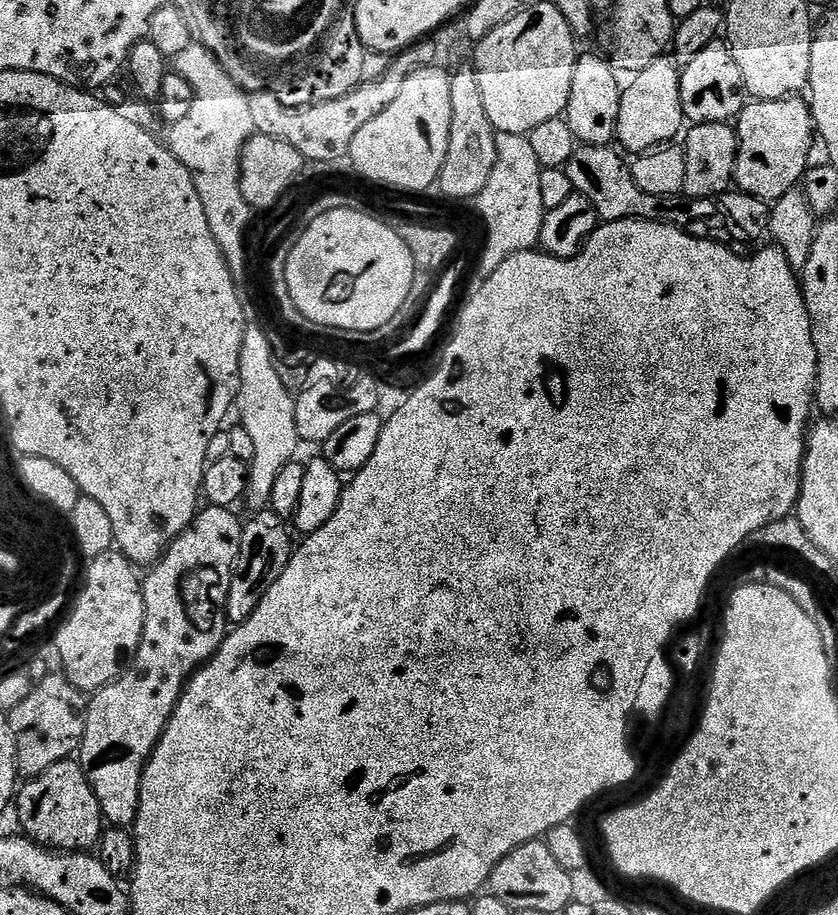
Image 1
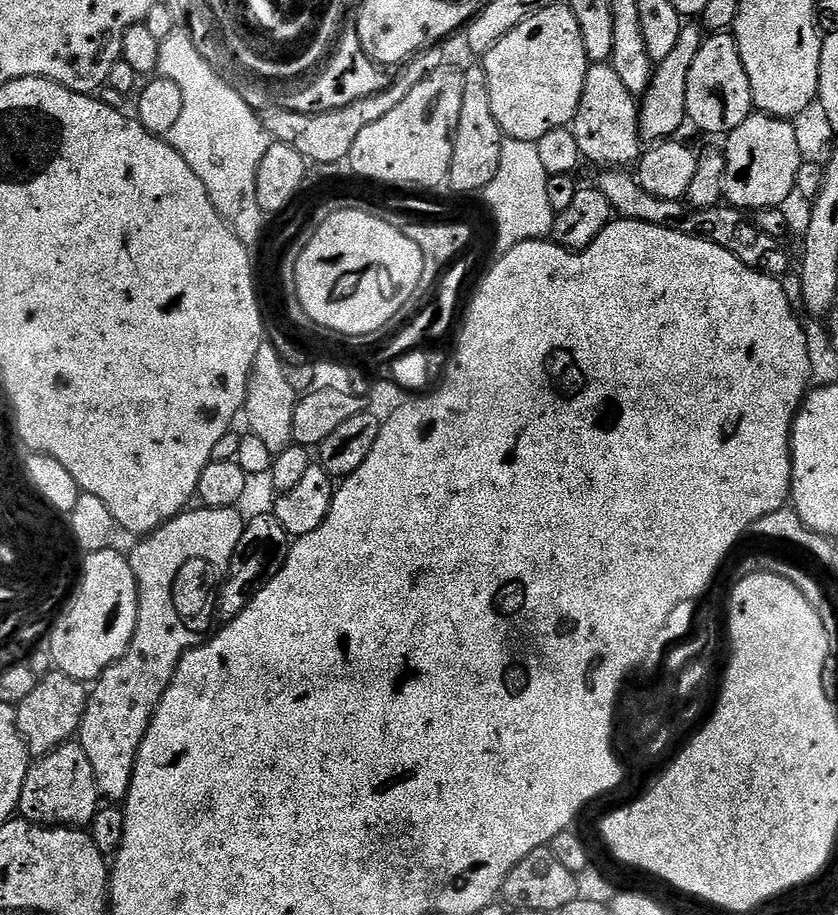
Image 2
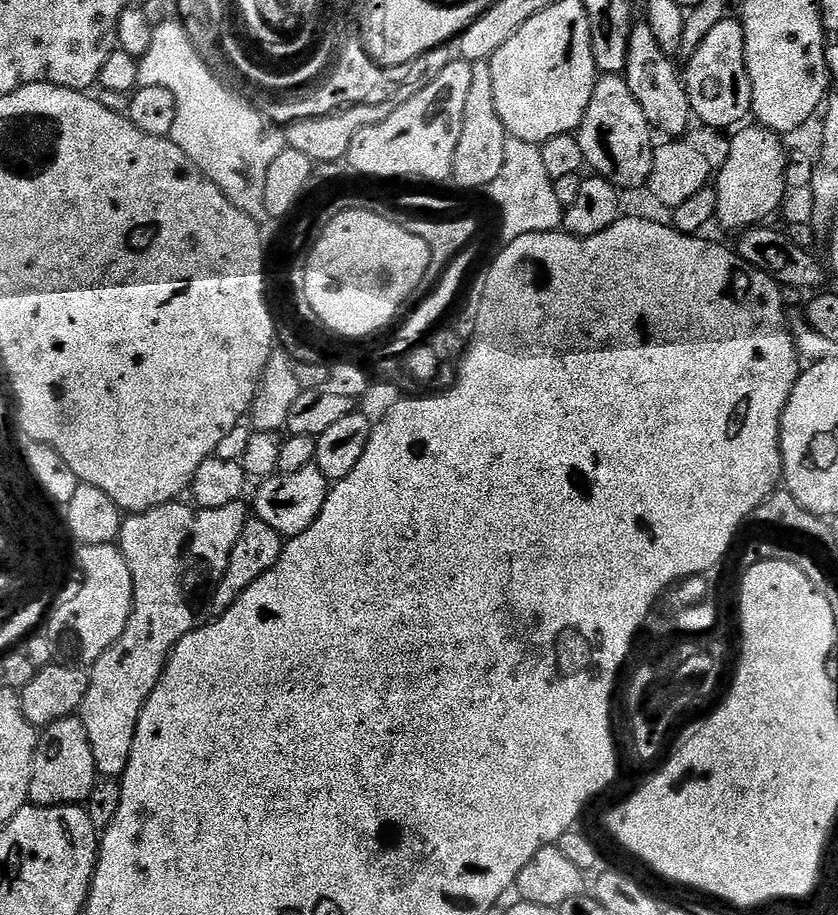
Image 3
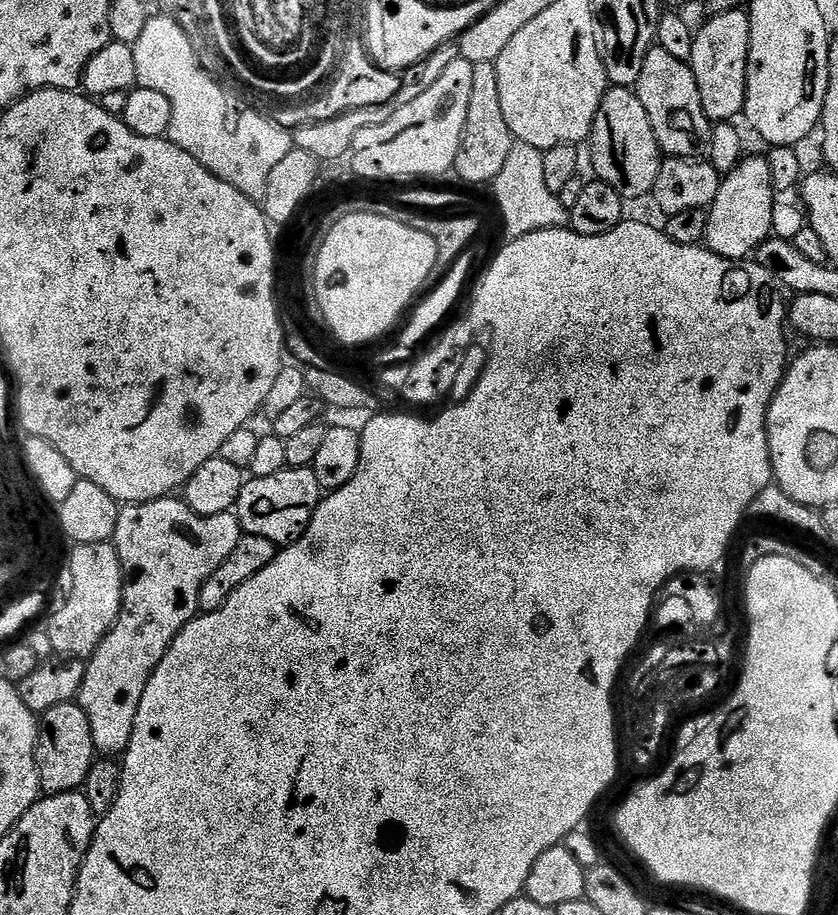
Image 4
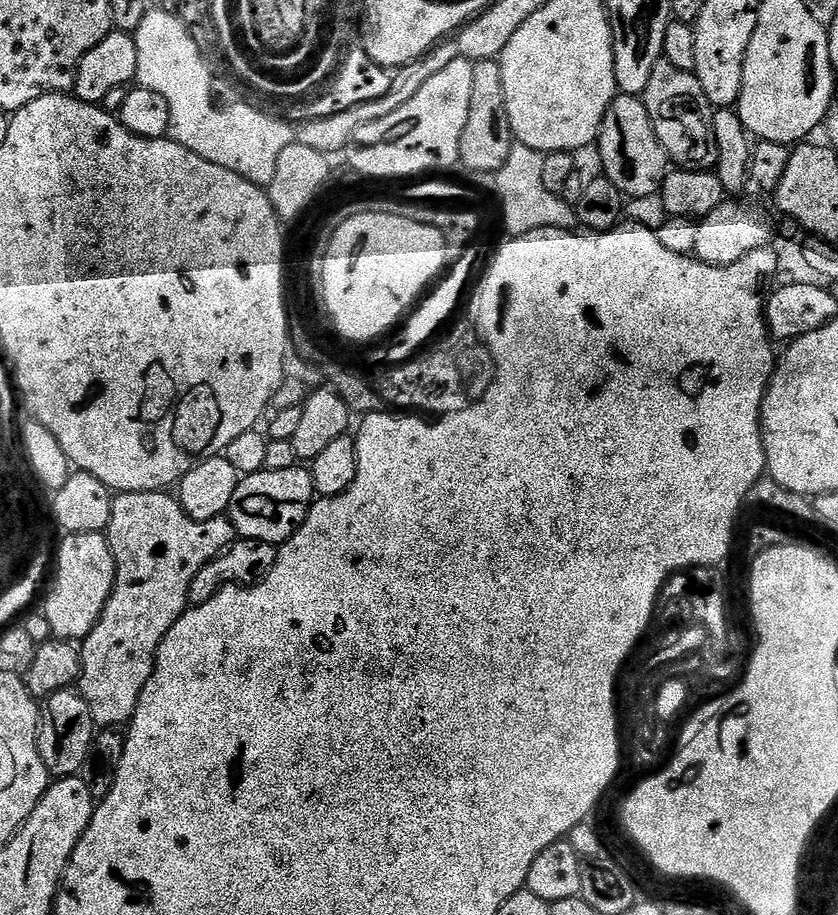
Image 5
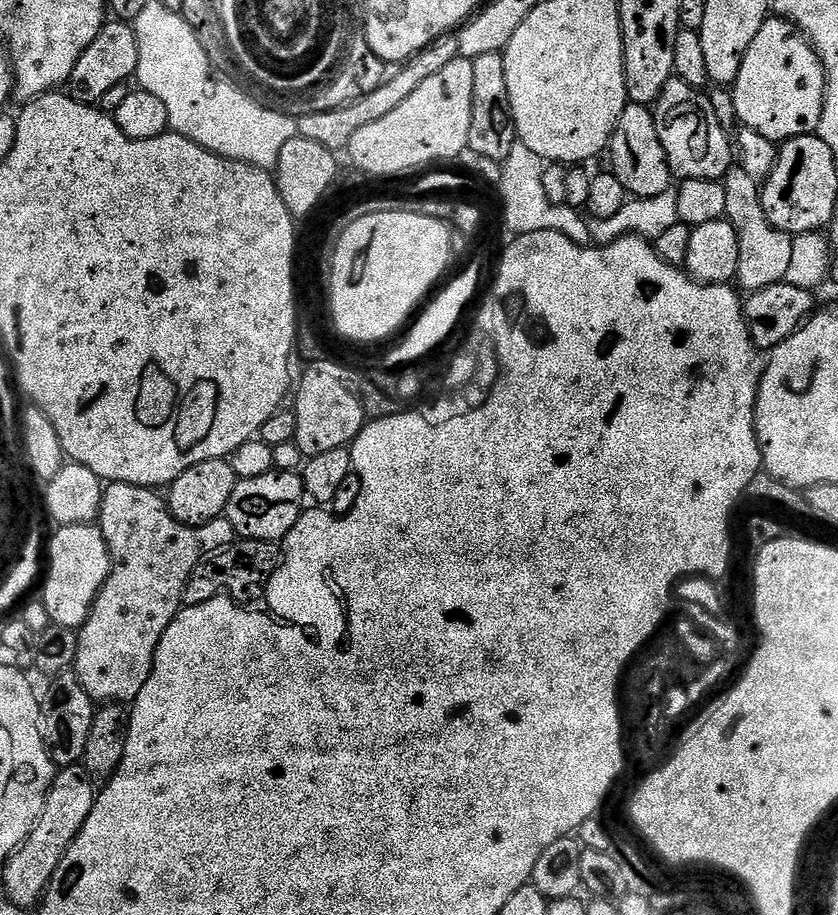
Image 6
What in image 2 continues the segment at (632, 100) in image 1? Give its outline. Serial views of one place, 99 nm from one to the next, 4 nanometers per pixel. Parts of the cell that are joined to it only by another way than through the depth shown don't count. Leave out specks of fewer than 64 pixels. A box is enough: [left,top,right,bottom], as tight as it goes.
[638,22,702,142]

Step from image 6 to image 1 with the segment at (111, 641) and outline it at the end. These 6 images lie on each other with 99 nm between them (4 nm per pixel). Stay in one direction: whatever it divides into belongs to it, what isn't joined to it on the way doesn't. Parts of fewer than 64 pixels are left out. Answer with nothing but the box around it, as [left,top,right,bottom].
[78,506,244,828]

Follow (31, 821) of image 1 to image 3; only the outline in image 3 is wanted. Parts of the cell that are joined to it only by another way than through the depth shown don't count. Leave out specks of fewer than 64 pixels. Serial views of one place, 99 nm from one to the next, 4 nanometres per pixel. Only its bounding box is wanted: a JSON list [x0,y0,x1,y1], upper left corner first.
[28,715,97,808]

